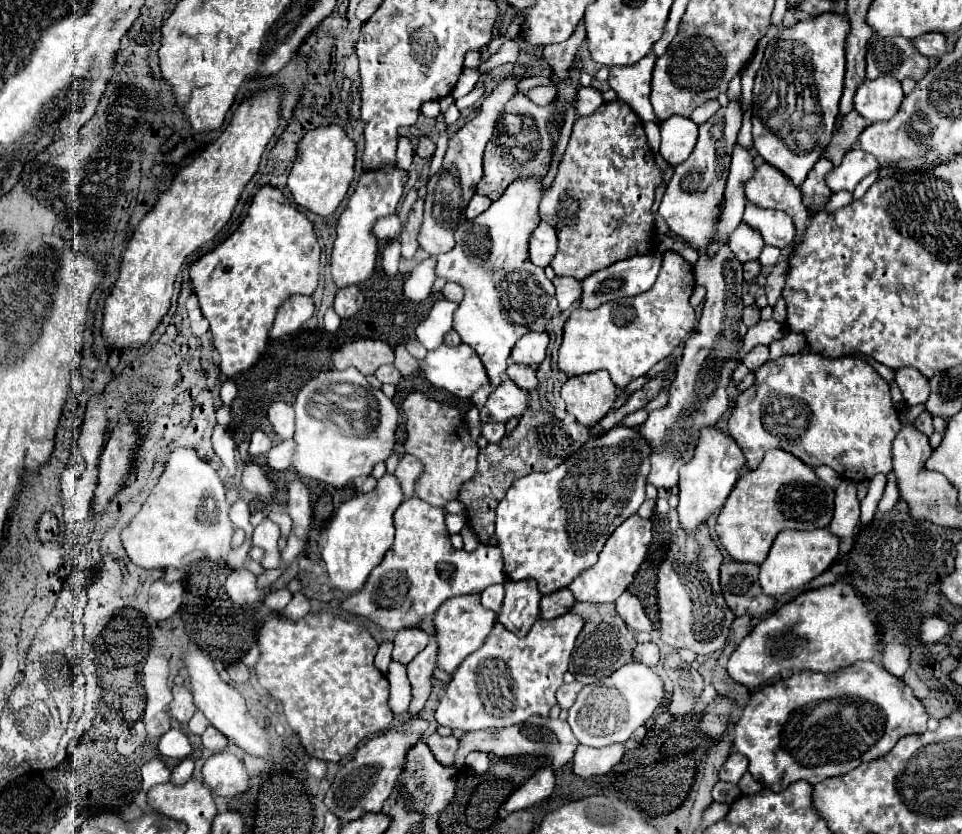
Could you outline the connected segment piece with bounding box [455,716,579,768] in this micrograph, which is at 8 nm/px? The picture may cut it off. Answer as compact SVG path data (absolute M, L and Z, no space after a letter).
M531 716L527 718L527 722L517 724L517 726L509 726L503 730L497 730L495 734L491 732L465 732L465 736L459 740L459 750L457 750L456 764L464 764L464 759L469 752L491 752L495 756L515 756L515 754L537 754L537 756L547 756L553 764L553 768L561 768L565 766L573 754L575 748L579 746L577 738L573 736L571 728L567 722L563 720L553 720L553 718L541 718L541 716Z

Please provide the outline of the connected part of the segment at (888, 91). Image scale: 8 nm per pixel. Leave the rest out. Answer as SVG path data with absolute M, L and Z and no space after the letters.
M883 76L875 80L865 80L859 86L853 98L853 108L867 122L881 122L897 114L901 100L903 100L901 82L891 76Z

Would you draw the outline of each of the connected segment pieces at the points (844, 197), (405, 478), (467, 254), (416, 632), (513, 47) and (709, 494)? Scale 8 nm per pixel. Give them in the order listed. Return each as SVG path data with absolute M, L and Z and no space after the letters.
M838 191L833 194L830 201L826 204L825 208L829 212L834 212L837 209L850 204L852 200L853 196L848 191Z
M405 454L405 456L399 460L397 470L395 470L395 476L401 480L405 498L411 498L411 496L413 496L415 478L419 478L421 470L423 470L423 464L421 464L415 456L411 456L411 454Z
M527 178L509 184L505 194L495 200L489 210L471 222L463 222L455 230L455 248L437 256L437 276L465 288L465 300L455 310L453 330L461 336L463 344L479 354L487 378L491 378L483 390L477 390L471 396L477 408L483 408L487 396L503 380L515 342L527 332L545 332L545 326L557 308L551 280L547 280L543 268L531 264L527 252L529 236L541 220L539 202L541 178Z
M421 628L411 630L399 630L395 636L395 648L393 648L393 660L401 664L409 664L429 642L429 634Z
M507 40L507 42L501 44L499 52L493 54L493 56L491 56L487 62L483 62L479 68L481 68L481 72L485 74L485 72L491 72L493 68L497 68L497 66L501 66L501 64L507 64L507 62L517 64L517 60L519 60L519 40Z
M707 426L699 432L699 442L695 446L693 458L679 470L679 524L685 530L695 530L705 522L715 510L723 506L729 492L733 490L739 470L745 466L745 456L737 446L735 438L717 426Z

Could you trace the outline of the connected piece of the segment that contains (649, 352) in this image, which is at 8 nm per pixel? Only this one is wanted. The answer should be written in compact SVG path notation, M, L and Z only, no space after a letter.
M665 252L655 286L635 298L607 302L595 310L575 308L565 322L557 366L567 376L607 370L619 388L645 376L657 362L673 354L695 328L695 312L689 296L695 288L693 268L675 252Z

